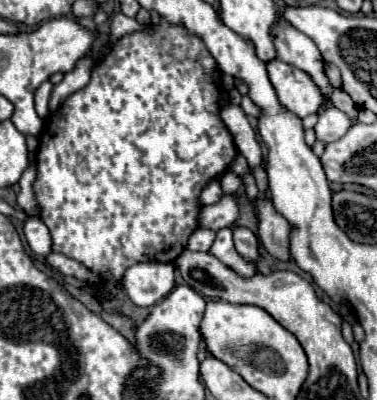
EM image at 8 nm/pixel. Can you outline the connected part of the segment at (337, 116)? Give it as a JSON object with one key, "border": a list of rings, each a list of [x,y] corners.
{"border":[[[327,105],[321,109],[321,115],[319,115],[319,121],[315,125],[315,133],[317,133],[317,139],[323,141],[323,143],[331,143],[331,141],[337,141],[339,137],[343,137],[347,133],[347,129],[353,125],[355,121],[345,115],[343,111],[339,111],[337,107],[333,105]]]}

